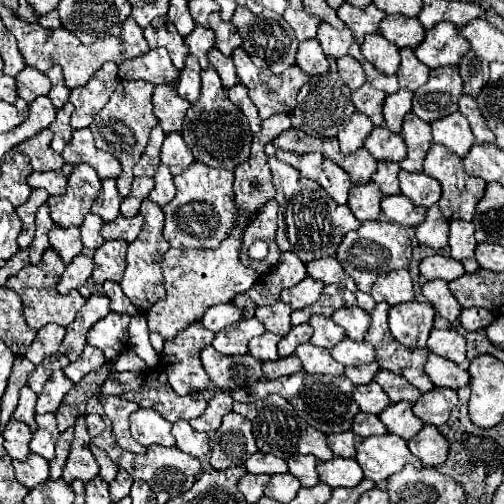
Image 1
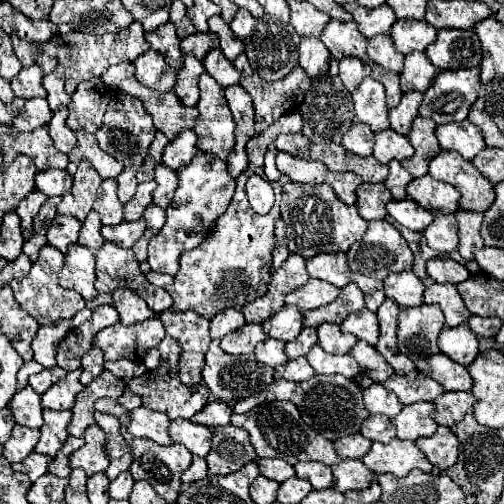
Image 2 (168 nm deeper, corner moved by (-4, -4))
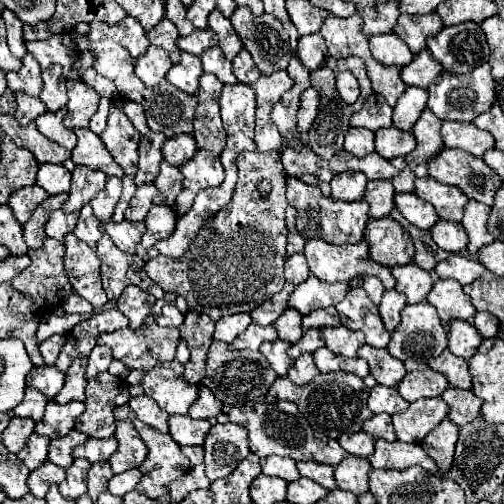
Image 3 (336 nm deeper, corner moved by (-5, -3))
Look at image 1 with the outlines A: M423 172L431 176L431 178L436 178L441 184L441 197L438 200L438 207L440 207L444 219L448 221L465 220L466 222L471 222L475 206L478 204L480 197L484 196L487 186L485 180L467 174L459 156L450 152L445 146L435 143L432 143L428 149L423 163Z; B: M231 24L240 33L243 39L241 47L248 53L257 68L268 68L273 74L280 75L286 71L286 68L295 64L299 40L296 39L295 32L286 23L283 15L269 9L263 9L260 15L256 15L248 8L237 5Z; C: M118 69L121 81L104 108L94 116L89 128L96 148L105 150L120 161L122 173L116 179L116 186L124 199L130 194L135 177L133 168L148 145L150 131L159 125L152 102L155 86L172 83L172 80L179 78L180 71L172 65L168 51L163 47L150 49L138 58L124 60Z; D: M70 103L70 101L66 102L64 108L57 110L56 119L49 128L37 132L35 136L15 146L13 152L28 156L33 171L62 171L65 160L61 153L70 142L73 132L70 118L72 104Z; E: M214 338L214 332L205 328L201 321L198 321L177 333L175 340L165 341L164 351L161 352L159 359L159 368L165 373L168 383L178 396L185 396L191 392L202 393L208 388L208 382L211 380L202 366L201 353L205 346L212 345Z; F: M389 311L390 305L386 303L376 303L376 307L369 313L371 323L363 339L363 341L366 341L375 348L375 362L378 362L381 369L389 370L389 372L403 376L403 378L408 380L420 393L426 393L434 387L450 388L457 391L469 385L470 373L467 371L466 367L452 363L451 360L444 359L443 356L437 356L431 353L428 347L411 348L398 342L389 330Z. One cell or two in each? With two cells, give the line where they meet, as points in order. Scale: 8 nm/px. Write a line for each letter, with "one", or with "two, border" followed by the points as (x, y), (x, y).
A: one
B: one
C: two, border (121, 80), (137, 79), (148, 81), (155, 85)
D: two, border (49, 128), (52, 133), (49, 145), (60, 154)
E: one
F: two, border (430, 352), (426, 356), (427, 360), (423, 366), (423, 371), (435, 386)

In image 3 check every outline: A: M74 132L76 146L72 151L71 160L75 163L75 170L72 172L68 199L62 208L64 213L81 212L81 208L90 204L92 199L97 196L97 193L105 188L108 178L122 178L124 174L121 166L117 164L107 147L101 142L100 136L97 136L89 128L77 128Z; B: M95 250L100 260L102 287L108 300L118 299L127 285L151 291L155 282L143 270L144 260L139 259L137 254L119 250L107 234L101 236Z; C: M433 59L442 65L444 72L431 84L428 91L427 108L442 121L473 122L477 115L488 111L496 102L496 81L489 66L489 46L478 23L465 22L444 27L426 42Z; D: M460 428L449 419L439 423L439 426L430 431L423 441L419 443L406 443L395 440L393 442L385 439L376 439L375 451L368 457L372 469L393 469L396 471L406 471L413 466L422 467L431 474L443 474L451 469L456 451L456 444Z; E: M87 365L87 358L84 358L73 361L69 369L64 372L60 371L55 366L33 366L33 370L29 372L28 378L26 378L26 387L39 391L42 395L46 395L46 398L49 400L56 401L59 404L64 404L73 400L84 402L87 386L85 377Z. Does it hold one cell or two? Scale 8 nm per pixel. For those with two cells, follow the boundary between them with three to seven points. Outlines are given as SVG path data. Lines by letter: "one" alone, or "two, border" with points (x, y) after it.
A: two, border (75, 166), (77, 164), (85, 164), (91, 168), (101, 170), (108, 177)
B: one
C: two, border (487, 62), (482, 62), (469, 72), (463, 74), (457, 75), (447, 71), (444, 72)
D: two, border (420, 443), (426, 454), (436, 464), (439, 472)
E: two, border (64, 372), (63, 384), (52, 399)

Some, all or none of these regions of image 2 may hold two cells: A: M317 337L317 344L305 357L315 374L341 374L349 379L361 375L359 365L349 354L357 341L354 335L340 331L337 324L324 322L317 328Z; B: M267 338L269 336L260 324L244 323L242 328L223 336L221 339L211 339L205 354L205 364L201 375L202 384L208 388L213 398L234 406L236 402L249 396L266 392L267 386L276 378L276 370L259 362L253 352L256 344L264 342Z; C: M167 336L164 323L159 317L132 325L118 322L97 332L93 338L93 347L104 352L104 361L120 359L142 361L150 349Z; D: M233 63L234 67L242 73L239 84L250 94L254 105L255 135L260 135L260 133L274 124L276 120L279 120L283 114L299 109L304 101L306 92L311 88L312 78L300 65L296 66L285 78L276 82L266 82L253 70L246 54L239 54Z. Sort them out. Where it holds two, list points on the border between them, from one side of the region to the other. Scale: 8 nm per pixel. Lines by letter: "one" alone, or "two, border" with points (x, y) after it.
A: two, border (317, 342), (323, 349), (331, 353), (348, 354)
B: two, border (221, 339), (219, 345), (228, 353), (252, 353)
C: one
D: one

